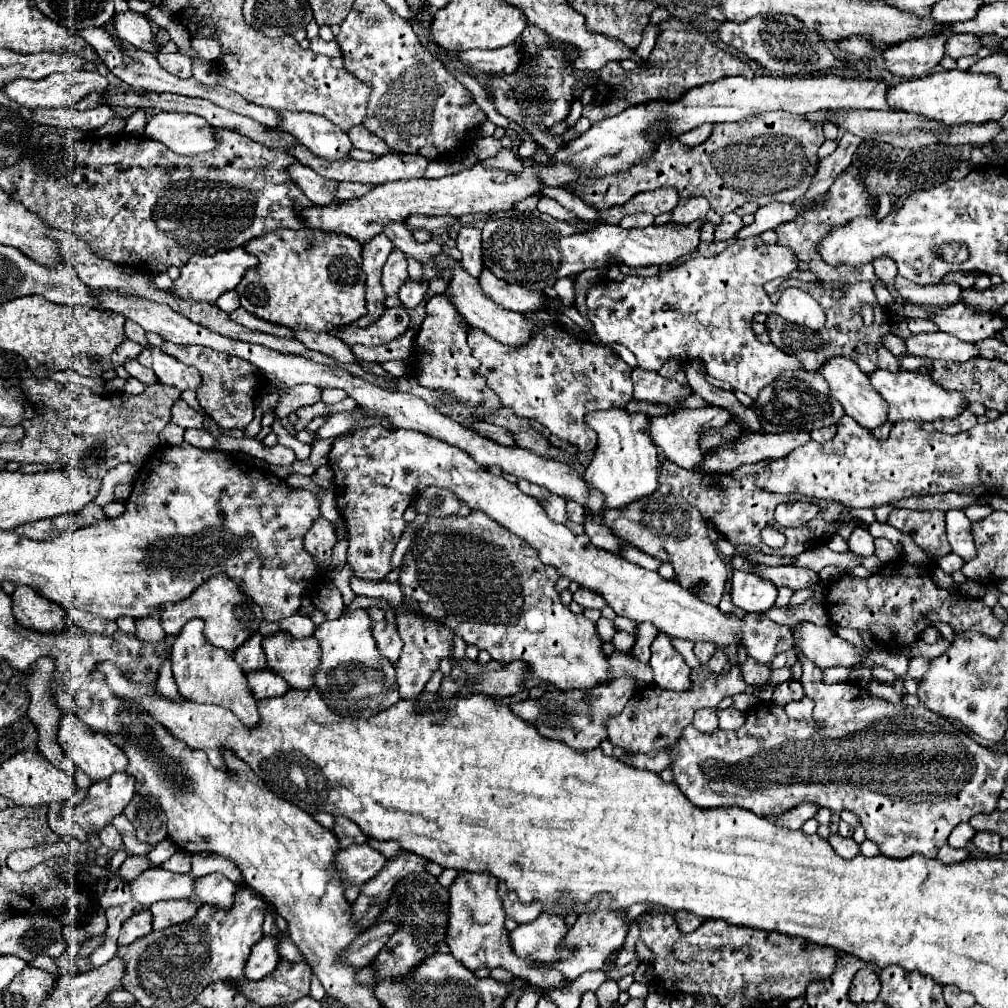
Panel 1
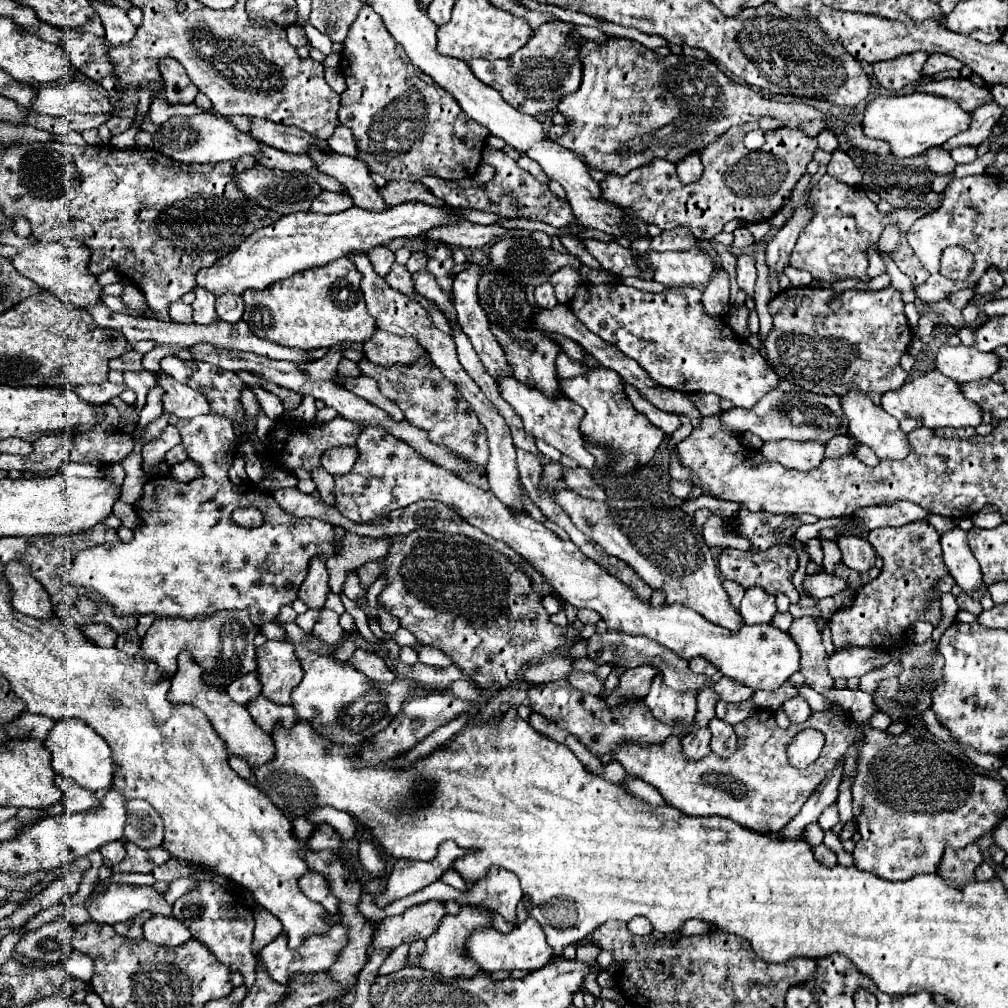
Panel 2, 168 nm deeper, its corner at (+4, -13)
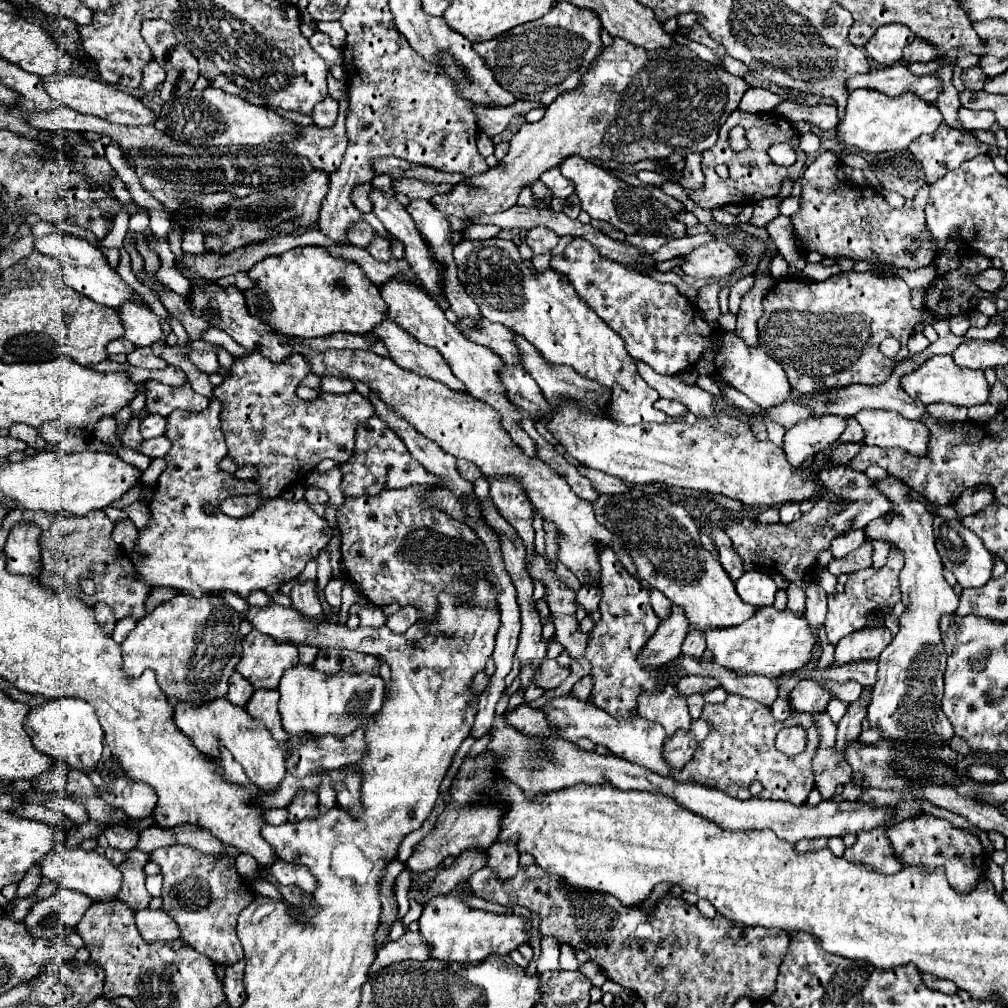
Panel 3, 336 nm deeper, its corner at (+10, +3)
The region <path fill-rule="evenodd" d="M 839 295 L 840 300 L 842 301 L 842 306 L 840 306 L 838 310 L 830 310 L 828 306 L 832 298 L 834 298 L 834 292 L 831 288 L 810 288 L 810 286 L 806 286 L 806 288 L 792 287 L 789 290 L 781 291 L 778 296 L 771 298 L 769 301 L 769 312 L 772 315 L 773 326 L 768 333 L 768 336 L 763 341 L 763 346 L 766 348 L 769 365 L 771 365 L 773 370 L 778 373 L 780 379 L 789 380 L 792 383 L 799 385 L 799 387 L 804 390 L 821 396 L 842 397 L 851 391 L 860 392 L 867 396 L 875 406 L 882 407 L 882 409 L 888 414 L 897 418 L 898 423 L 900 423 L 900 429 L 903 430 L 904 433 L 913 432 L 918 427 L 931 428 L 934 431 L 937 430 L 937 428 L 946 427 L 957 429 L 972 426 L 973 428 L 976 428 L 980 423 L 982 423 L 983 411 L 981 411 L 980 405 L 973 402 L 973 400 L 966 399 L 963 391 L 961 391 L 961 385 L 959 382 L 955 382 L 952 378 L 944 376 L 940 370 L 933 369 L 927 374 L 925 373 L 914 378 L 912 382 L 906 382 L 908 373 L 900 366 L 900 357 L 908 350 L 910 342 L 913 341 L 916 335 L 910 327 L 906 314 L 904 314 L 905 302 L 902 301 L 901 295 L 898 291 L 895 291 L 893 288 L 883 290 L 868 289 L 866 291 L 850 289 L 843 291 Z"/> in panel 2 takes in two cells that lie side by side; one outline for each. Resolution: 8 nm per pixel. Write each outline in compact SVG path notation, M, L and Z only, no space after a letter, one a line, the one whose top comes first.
M792 287L771 298L769 312L773 326L763 341L767 361L780 379L789 380L808 392L836 397L851 391L860 392L875 406L881 407L882 395L901 388L908 376L900 366L900 357L908 350L916 335L904 314L905 302L893 288L866 291L850 289L839 295L842 306L838 310L830 310L828 306L834 298L831 288Z
M938 369L922 374L914 380L904 383L901 388L886 392L881 397L881 407L894 418L898 419L900 429L910 433L918 427L931 428L976 428L982 423L983 411L980 405L964 397L959 382L944 376Z

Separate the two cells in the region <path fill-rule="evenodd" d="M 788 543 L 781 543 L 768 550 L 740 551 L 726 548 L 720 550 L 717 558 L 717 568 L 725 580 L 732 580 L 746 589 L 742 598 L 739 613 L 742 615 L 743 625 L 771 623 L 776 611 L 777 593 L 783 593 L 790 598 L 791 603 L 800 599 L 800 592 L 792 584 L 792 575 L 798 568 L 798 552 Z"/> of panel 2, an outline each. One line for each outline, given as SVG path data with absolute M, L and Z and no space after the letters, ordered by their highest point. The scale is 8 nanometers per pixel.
M781 543L768 548L768 550L740 551L726 548L720 550L717 558L717 568L725 580L732 580L745 589L754 586L764 588L769 594L783 593L790 598L791 603L800 599L800 592L792 584L792 575L798 568L798 552L788 543Z
M760 586L747 588L742 598L739 613L743 625L771 623L776 611L776 597Z

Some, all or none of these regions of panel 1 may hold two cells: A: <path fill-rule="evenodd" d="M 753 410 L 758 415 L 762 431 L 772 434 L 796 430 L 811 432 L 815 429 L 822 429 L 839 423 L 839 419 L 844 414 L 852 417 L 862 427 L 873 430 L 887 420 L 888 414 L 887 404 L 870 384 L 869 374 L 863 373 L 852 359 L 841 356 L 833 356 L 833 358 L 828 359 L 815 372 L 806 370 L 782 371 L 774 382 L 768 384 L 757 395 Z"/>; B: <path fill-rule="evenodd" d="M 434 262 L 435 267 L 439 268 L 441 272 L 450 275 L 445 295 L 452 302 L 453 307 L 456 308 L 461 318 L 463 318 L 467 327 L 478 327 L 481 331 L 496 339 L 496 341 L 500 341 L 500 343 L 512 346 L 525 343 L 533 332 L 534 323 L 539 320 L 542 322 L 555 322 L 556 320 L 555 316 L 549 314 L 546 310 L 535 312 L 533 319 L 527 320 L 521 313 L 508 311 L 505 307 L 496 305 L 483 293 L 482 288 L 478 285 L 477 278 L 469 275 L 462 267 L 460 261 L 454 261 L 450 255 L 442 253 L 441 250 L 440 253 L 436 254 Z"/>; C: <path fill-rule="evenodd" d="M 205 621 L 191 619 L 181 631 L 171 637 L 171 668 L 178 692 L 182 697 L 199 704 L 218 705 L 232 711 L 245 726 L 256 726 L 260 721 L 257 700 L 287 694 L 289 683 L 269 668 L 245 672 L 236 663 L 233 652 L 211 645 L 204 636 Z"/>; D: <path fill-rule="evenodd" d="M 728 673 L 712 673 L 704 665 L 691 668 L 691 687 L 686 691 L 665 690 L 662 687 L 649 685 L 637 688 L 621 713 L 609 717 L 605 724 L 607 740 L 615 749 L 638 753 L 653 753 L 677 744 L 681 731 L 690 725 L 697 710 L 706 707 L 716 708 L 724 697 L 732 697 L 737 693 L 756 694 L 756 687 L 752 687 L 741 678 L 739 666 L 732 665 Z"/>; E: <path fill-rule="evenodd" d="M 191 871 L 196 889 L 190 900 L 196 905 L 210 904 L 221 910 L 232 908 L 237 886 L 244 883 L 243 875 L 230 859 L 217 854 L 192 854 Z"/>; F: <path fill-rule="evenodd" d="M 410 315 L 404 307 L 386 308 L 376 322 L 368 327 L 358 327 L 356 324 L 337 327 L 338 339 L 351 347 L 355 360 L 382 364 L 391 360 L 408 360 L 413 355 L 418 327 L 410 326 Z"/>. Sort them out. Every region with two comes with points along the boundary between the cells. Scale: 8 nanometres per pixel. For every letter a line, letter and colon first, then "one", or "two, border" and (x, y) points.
A: two, border (815, 372), (824, 379), (829, 394), (845, 413)
B: one
C: two, border (245, 672), (248, 690), (257, 699)
D: one
E: two, border (196, 878), (211, 872), (217, 872), (227, 876), (237, 885)
F: two, border (409, 325), (400, 335), (383, 344), (369, 346), (357, 343), (351, 348)

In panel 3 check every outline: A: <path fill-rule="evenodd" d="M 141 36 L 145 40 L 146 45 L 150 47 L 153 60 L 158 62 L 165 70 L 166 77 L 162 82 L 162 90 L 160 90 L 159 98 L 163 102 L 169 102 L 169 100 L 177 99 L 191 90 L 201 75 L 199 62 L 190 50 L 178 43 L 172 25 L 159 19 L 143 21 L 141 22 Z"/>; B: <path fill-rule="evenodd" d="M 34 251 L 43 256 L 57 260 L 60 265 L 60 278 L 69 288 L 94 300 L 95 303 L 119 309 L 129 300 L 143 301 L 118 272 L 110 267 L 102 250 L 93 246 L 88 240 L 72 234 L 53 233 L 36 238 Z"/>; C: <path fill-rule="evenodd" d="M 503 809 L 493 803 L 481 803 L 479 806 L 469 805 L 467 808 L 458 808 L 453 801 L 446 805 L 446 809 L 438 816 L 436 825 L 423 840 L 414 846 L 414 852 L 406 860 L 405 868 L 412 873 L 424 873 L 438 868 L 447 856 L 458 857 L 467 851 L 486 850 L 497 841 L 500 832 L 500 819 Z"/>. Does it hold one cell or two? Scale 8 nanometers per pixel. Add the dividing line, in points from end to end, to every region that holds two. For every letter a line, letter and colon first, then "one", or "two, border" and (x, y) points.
A: one
B: one
C: one

